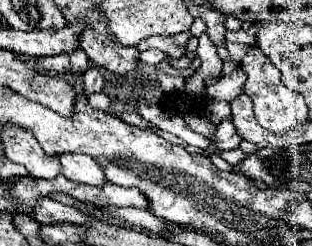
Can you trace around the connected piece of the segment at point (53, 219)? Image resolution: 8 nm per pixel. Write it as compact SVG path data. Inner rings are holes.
M45 197L43 201L39 201L35 205L33 211L23 211L27 217L35 219L35 221L41 221L41 223L59 223L59 221L65 221L65 223L75 223L75 225L81 225L81 219L95 219L75 207L67 207L63 203L57 203L49 197Z

